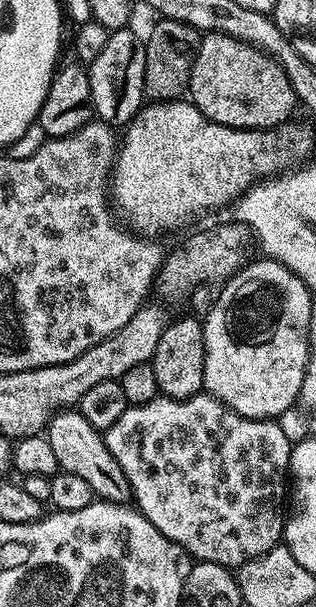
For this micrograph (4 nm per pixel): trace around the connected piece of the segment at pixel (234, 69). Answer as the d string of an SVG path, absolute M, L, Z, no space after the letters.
M224 32L202 35L197 57L191 66L187 96L209 120L214 120L215 123L228 128L277 128L292 117L289 115L293 112L293 104L298 103L291 82L277 61L273 60L268 53L262 52L260 48L244 44L242 40L231 38Z

